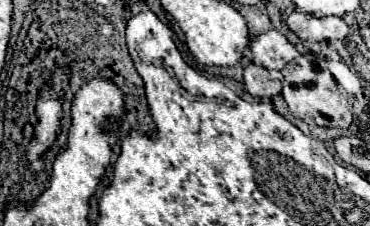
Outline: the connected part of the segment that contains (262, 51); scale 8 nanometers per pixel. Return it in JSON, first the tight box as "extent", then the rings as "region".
{"extent":[249,28,301,70],"region":[[[275,28],[255,36],[249,44],[251,48],[251,62],[257,66],[263,66],[267,70],[281,70],[285,64],[289,64],[293,58],[297,58],[301,52],[295,44],[287,40],[287,36]]]}

